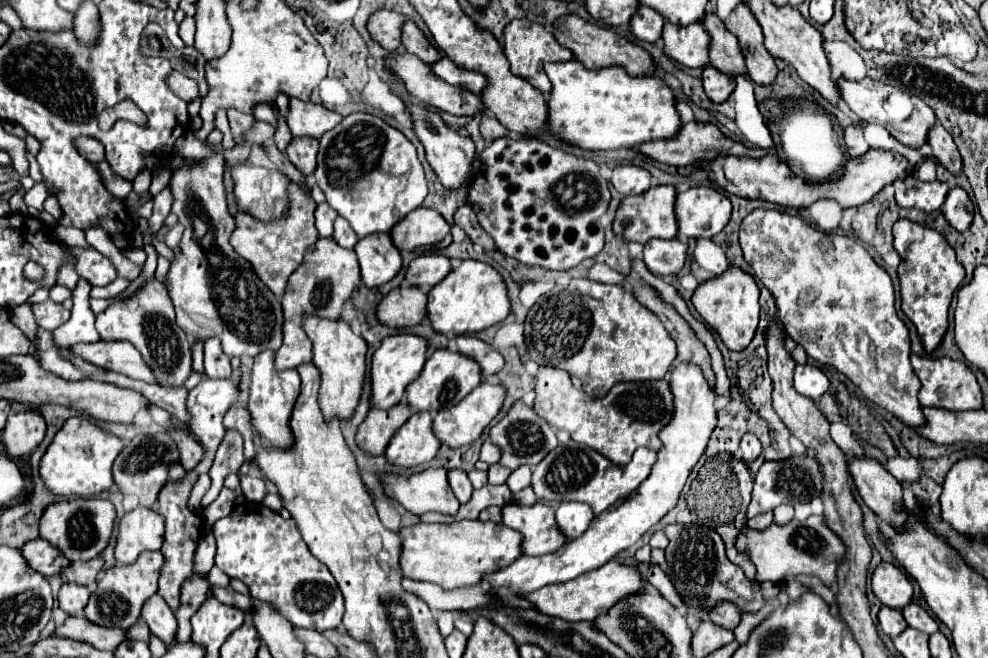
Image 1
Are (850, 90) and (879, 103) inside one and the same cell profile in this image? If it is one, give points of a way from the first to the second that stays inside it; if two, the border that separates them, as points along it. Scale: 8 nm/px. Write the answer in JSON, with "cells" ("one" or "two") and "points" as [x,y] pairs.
{"cells":"one","points":[[865,96]]}

